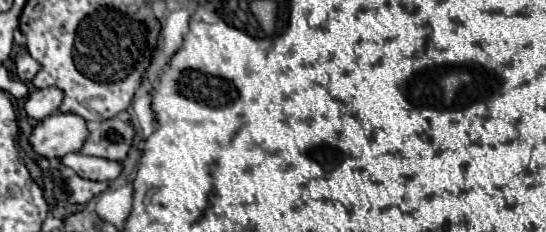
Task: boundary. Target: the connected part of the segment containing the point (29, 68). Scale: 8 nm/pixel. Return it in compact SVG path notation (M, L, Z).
M20 52L18 60L16 60L16 72L18 78L24 82L30 82L38 72L40 72L40 62L36 62L28 52Z

